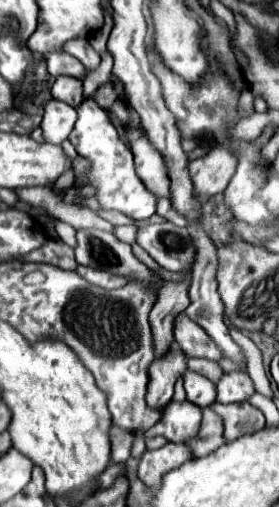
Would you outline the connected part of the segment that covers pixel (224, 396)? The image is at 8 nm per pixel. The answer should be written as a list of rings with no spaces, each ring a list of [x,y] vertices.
[[[228,372],[224,374],[216,384],[216,402],[220,404],[232,404],[232,402],[244,402],[250,394],[254,394],[254,384],[246,374],[240,372]]]

